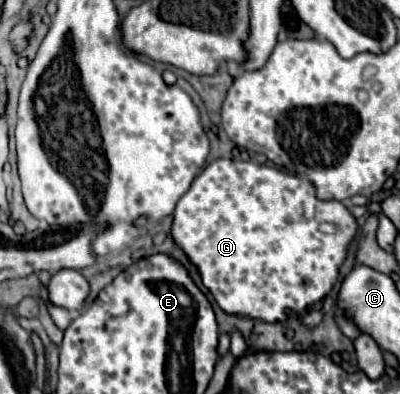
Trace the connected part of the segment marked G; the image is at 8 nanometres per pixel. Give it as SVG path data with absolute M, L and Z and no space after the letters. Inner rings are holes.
M218 158L218 160L210 162L202 170L202 174L194 178L192 186L188 188L188 192L178 200L176 210L174 210L174 220L172 220L172 240L188 256L188 260L198 268L202 284L210 290L210 294L214 296L216 304L226 314L242 316L242 318L250 318L250 320L262 320L262 322L270 322L270 324L272 322L284 322L284 320L288 320L290 318L288 312L298 312L298 314L308 312L316 302L320 302L332 290L332 286L338 280L340 266L346 260L348 246L354 240L356 232L358 232L358 224L356 224L356 218L352 216L352 212L348 210L348 206L344 202L338 202L338 200L330 200L330 202L318 200L316 198L316 188L314 188L314 184L310 180L300 178L296 174L290 174L290 172L284 172L284 170L278 170L274 166L256 164L256 162L250 162L250 160L248 162L244 162L244 160L232 160L232 158ZM318 222L334 222L338 226L338 232L332 234L332 236L320 234L318 232Z

